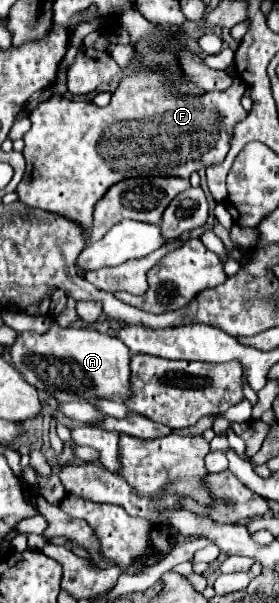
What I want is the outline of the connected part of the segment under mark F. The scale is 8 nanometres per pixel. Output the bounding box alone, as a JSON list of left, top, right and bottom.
[16,45,248,231]

